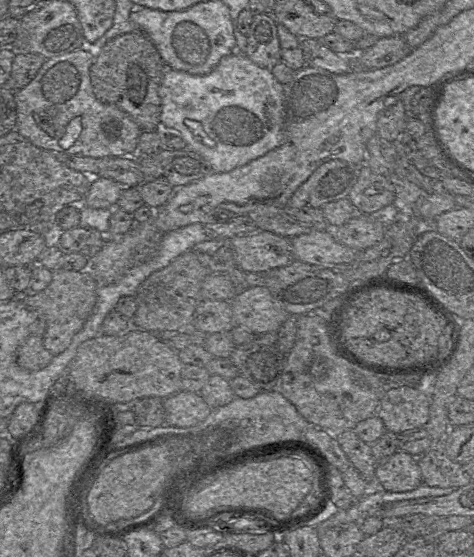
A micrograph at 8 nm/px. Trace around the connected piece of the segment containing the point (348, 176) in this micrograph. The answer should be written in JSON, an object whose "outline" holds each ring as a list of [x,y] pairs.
{"outline":[[[331,160],[319,166],[309,178],[294,192],[286,207],[322,208],[325,204],[345,199],[356,184],[361,165],[355,165],[342,160]]]}

